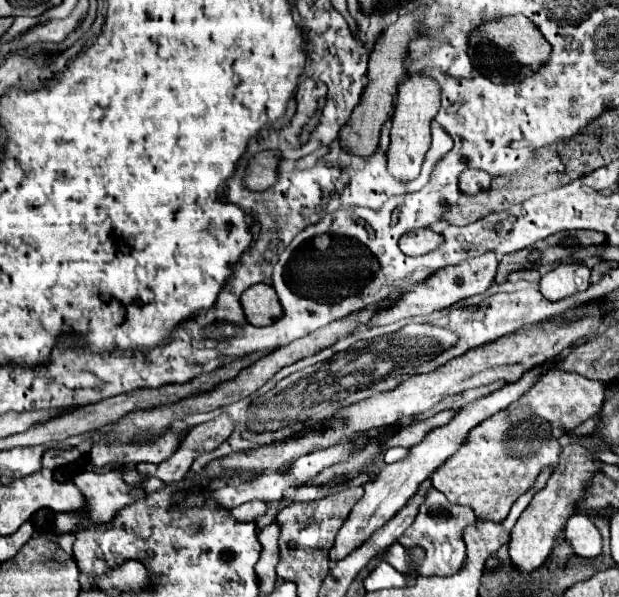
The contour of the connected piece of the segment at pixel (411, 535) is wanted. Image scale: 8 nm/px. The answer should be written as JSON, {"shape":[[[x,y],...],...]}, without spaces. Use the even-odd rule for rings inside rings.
{"shape":[[[427,487],[427,495],[425,501],[419,505],[419,513],[413,521],[413,525],[397,539],[405,549],[407,547],[421,547],[425,551],[425,559],[417,565],[417,573],[419,575],[453,575],[455,571],[459,571],[459,567],[463,565],[465,559],[465,543],[463,543],[463,527],[475,523],[475,513],[471,511],[471,507],[465,505],[455,505],[451,501],[447,501],[447,497],[439,491],[435,491],[433,487]]]}

